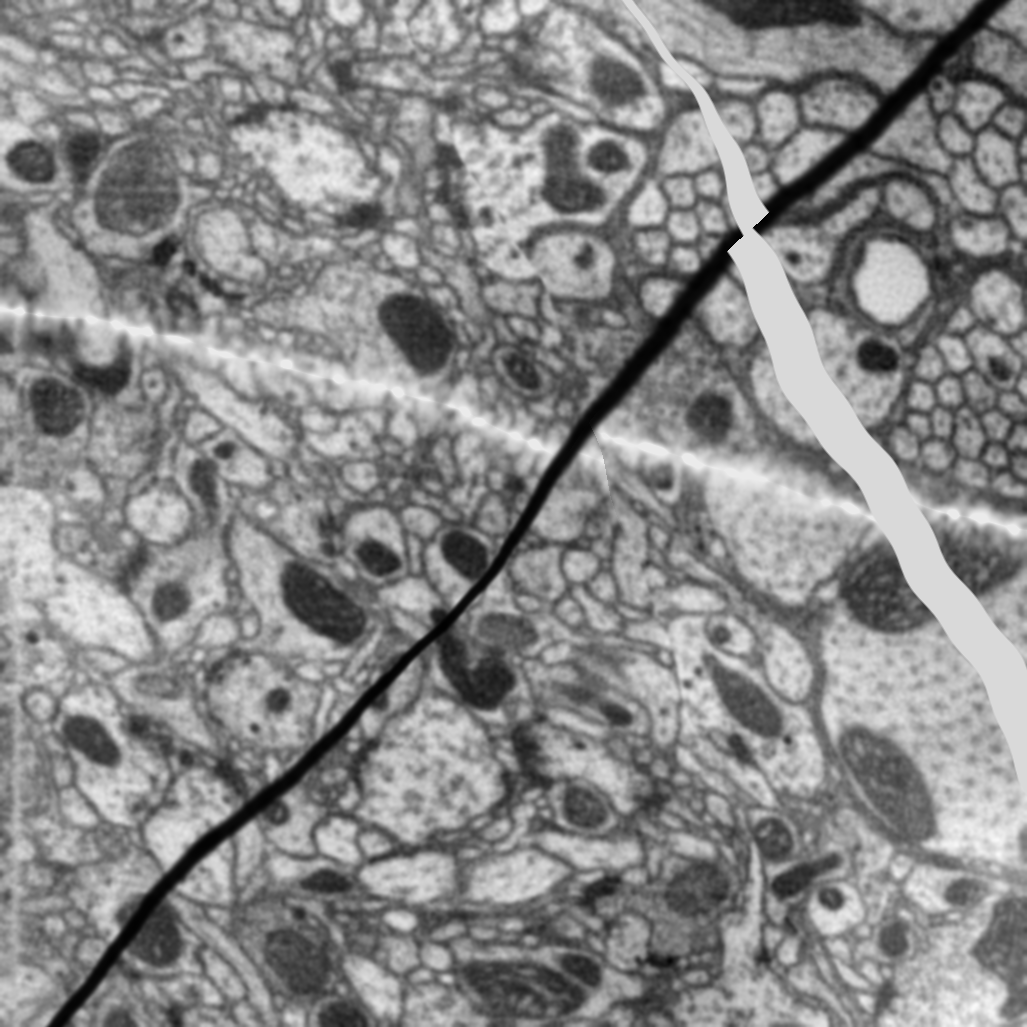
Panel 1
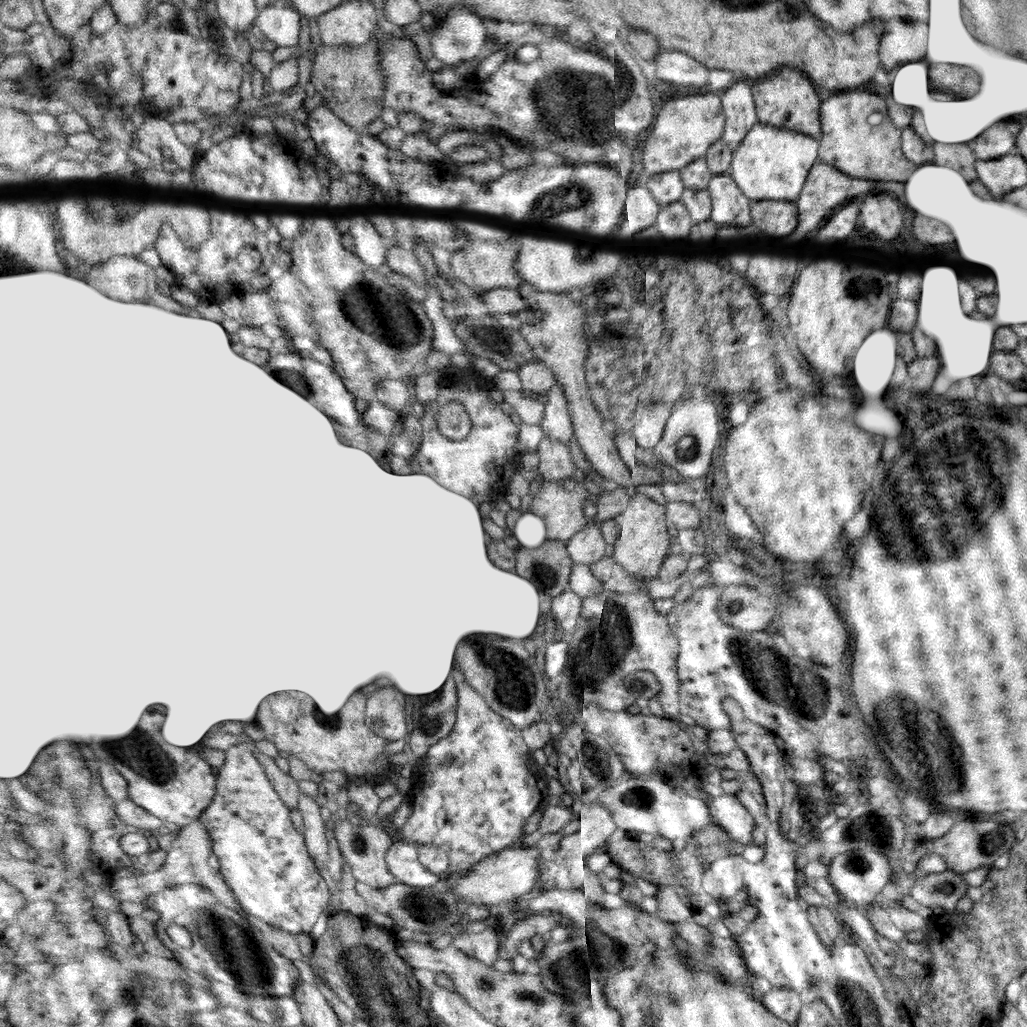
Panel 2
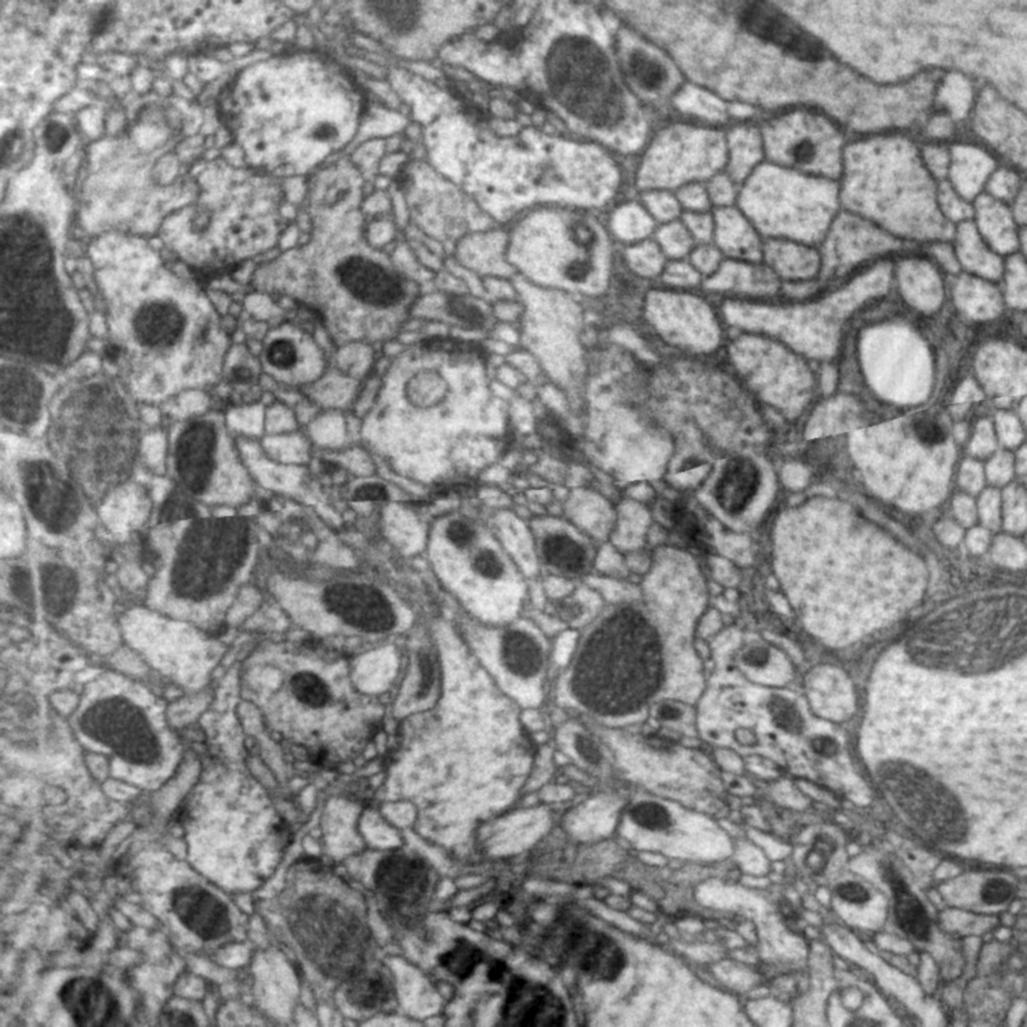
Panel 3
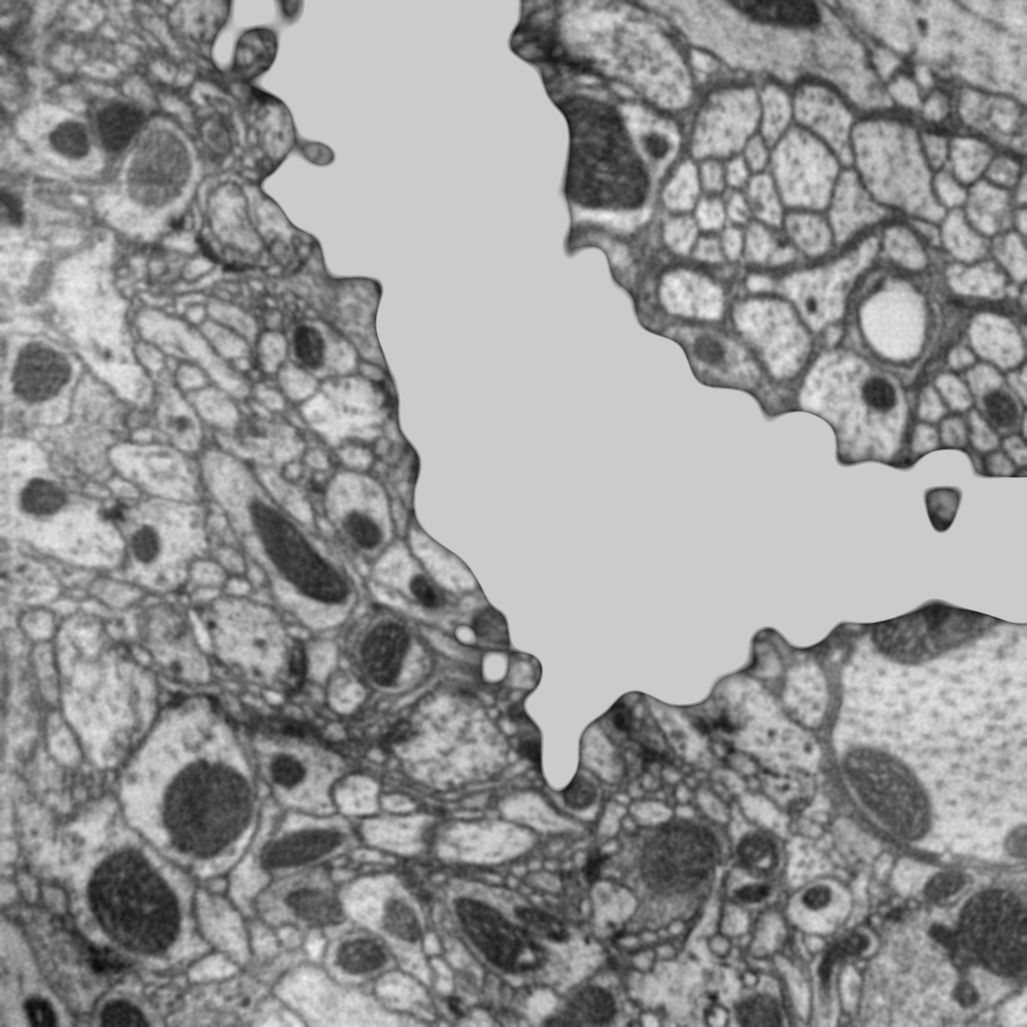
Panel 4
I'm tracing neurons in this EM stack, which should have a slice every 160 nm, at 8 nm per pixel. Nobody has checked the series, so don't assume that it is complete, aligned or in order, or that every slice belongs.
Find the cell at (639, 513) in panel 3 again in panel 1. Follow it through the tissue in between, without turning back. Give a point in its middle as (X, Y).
(581, 565)

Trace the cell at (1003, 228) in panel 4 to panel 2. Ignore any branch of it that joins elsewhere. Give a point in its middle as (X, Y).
(952, 157)

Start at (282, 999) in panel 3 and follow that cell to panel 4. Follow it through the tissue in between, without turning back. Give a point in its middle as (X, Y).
(219, 920)

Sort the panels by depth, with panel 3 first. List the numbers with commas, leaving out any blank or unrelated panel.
3, 2, 1, 4

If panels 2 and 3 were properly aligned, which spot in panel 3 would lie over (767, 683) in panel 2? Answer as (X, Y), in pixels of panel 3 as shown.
(786, 729)

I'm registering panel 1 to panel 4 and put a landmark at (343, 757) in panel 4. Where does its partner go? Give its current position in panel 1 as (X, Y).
(320, 786)

